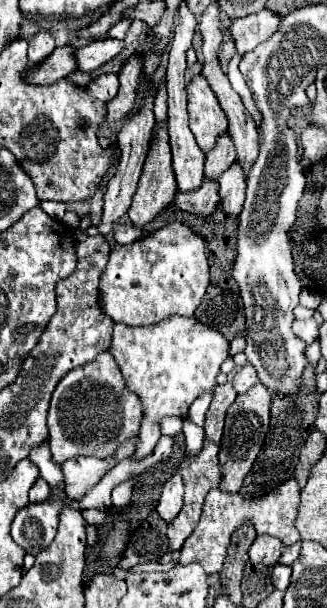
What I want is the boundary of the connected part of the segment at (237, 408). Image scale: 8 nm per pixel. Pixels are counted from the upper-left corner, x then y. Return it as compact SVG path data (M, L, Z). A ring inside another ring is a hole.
M257 382L253 388L247 392L239 394L235 402L227 410L225 418L225 432L223 432L223 442L221 442L221 452L219 452L219 464L221 464L221 484L219 488L225 492L239 492L245 476L249 474L263 440L269 430L269 404L271 404L271 392Z

